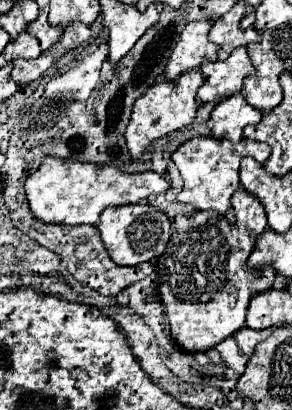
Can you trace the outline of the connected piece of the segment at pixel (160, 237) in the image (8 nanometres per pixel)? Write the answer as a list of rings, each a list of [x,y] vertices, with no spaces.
[[[128,204],[122,208],[106,208],[100,214],[98,230],[110,258],[118,266],[138,266],[142,262],[150,262],[152,258],[162,256],[170,240],[170,220],[148,204]]]

